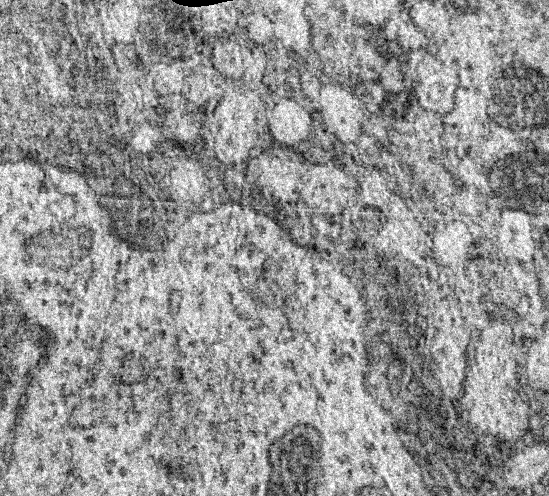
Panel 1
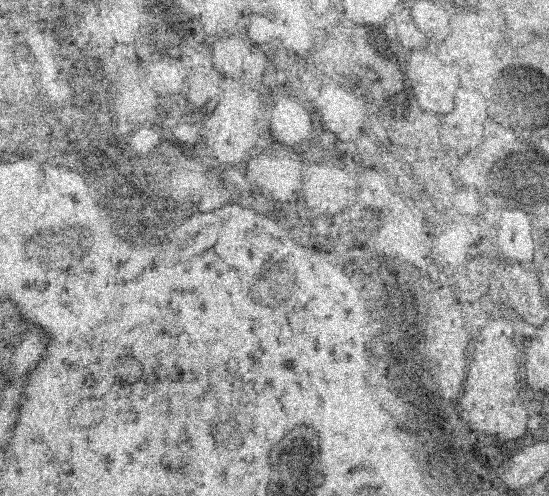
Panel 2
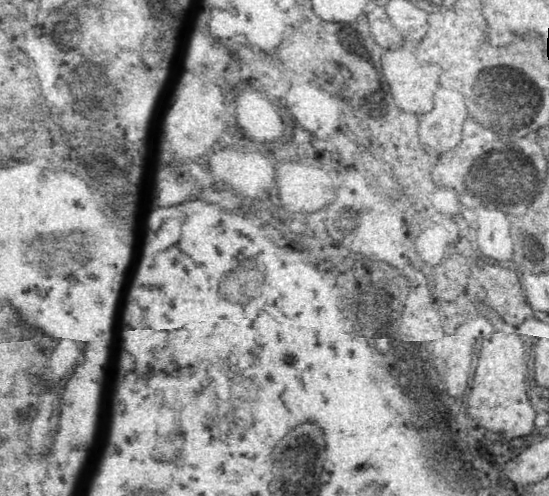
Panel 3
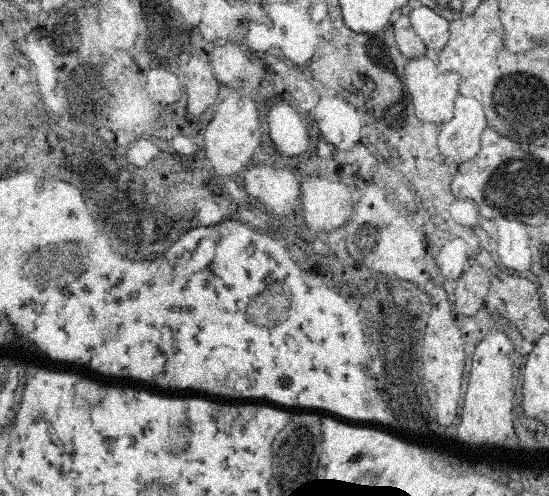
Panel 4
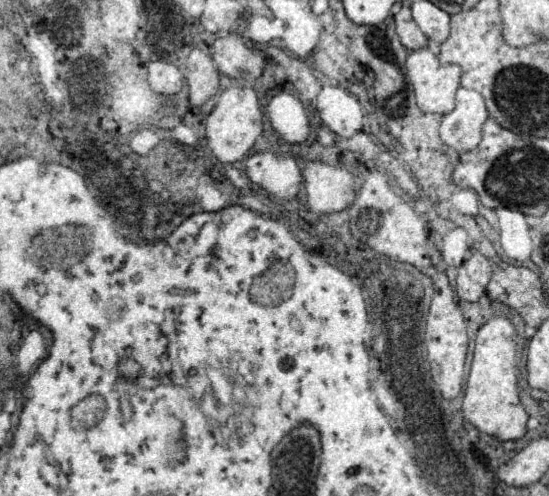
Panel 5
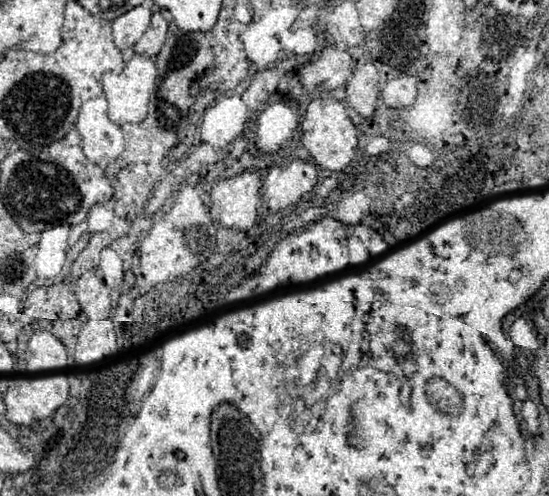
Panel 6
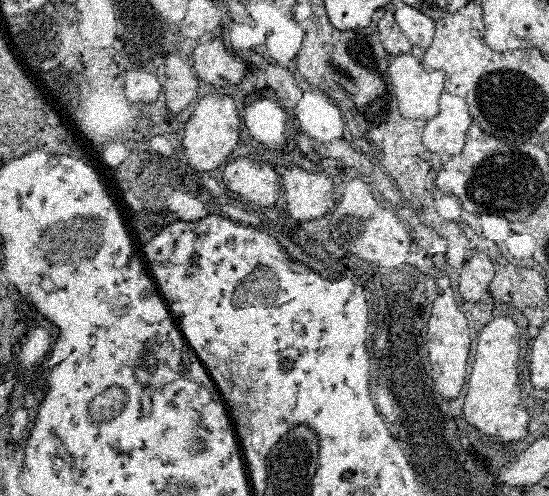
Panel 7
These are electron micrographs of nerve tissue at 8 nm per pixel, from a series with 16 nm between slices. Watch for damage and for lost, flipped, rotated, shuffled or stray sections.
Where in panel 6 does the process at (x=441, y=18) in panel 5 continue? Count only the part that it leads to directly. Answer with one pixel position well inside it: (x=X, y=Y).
(x=127, y=31)

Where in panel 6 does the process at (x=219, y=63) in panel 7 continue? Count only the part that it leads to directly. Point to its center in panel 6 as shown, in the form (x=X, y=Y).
(x=333, y=68)

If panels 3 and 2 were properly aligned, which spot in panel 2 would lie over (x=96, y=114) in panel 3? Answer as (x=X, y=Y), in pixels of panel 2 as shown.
(x=92, y=108)

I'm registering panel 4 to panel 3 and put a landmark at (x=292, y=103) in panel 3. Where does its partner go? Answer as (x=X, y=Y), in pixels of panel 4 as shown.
(x=319, y=117)

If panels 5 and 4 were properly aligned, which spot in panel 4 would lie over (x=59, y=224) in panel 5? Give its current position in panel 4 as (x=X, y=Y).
(x=56, y=241)

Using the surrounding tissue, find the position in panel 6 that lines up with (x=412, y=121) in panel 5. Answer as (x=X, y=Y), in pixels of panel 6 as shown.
(x=151, y=133)

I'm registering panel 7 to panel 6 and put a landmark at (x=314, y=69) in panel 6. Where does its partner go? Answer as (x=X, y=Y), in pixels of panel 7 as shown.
(x=230, y=63)

